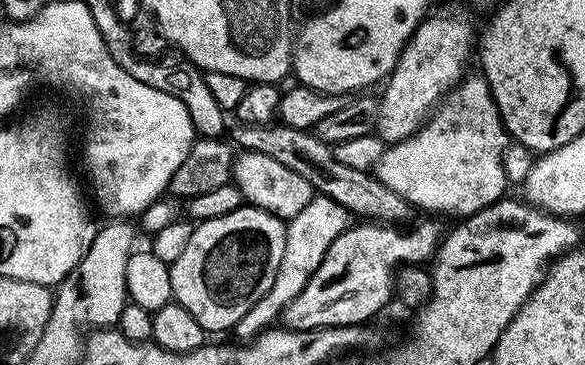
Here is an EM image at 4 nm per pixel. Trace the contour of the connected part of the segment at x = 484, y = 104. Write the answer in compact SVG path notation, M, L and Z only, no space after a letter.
M466 77L454 86L421 129L416 130L407 140L392 143L383 152L382 163L387 164L392 158L401 159L397 162L397 174L382 173L381 182L387 184L391 192L399 192L399 196L403 196L418 211L434 210L437 214L468 216L506 197L505 145L510 145L511 139L493 93L489 91L488 82L484 77L476 77Z

